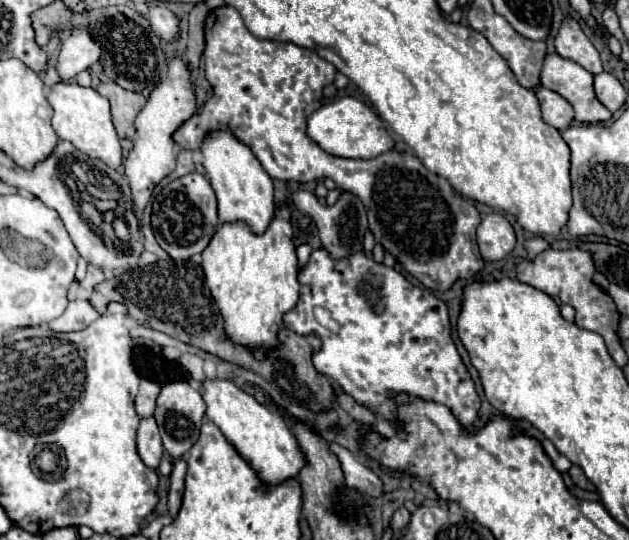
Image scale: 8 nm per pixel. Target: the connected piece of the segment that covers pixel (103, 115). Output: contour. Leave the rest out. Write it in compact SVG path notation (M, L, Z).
M57 83L49 91L49 105L53 107L53 129L59 139L71 141L83 155L91 159L99 159L111 169L119 169L123 165L123 153L119 137L111 123L109 101L101 97L91 87L81 87L77 83Z

